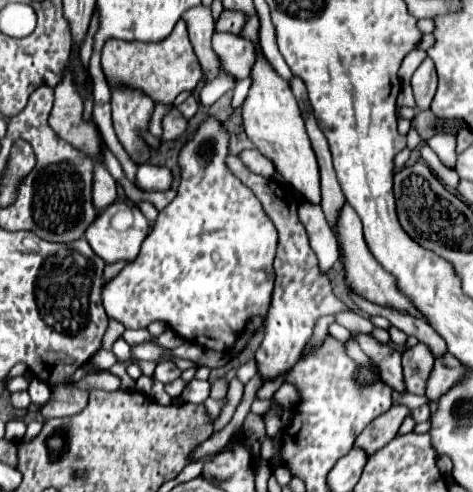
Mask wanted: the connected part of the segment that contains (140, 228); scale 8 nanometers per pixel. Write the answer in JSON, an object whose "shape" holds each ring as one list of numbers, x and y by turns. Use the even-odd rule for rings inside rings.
{"shape":[[120,202,108,206,102,214,98,214,98,218,86,230,88,244,106,264,122,262,122,260,128,264,134,262,134,258,138,256,140,246,150,230,148,220,144,218,144,214,136,206,132,206,132,212,134,212,132,228,128,228,126,232,114,230,110,226,110,220,118,210,124,210,124,208,128,208,128,206,120,204]]}

